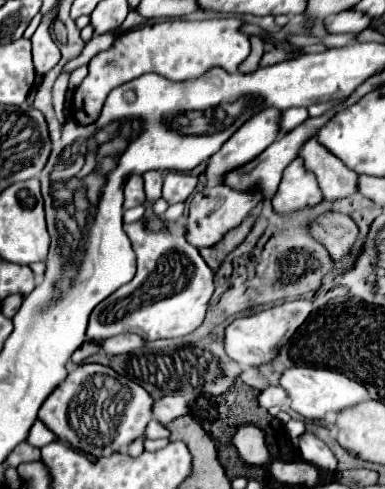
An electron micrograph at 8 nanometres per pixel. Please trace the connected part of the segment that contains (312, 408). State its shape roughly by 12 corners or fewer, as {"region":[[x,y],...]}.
{"region":[[287,368],[291,410],[325,420],[369,400],[363,384],[321,368]]}

